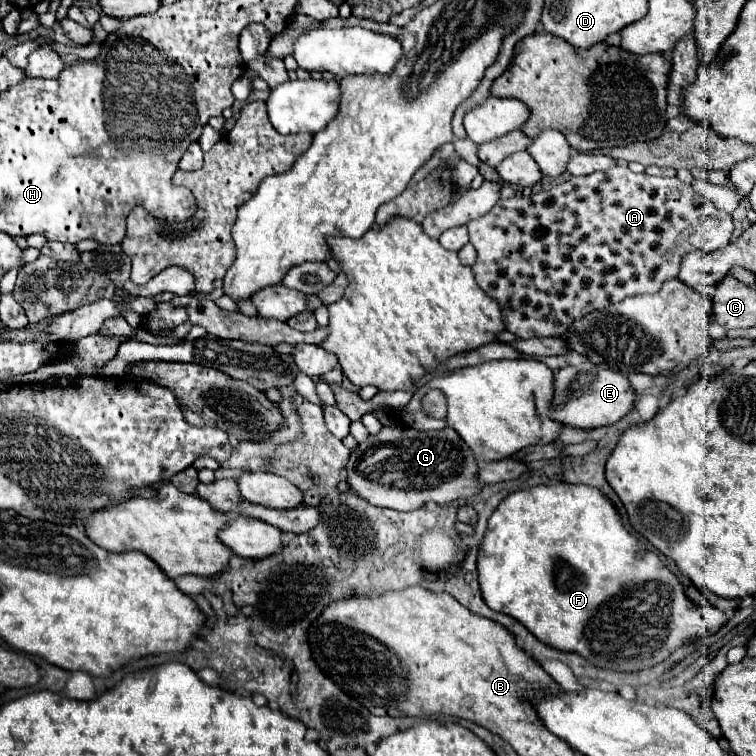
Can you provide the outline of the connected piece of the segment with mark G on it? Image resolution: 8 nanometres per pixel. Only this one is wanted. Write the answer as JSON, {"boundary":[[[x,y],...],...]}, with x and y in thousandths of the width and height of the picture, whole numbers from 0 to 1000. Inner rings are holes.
{"boundary":[[[511,563],[466,595],[458,614],[458,635],[463,646],[489,667],[529,677],[553,675],[563,664],[593,667],[622,659],[638,646],[627,601],[598,566],[556,571],[537,563]]]}

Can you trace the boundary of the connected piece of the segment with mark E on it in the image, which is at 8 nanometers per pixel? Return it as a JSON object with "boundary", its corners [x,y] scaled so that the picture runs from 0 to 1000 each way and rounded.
{"boundary":[[[786,479],[767,484],[749,484],[733,495],[735,516],[730,529],[730,553],[759,566],[794,566],[817,558],[839,540],[841,516],[833,503],[820,492],[807,492],[807,487],[791,487]]]}

